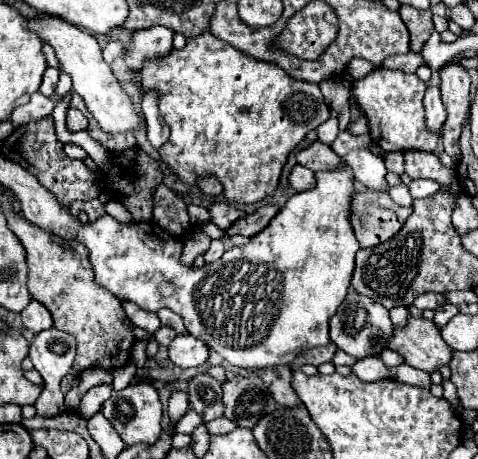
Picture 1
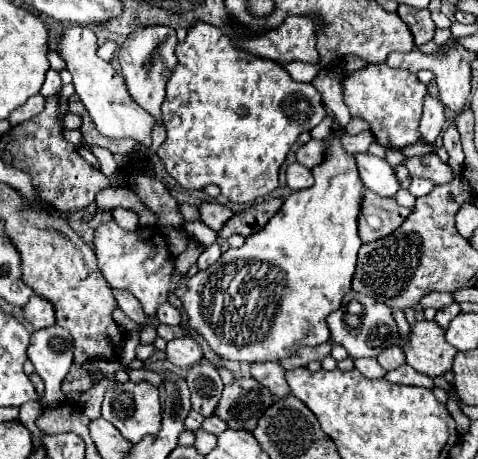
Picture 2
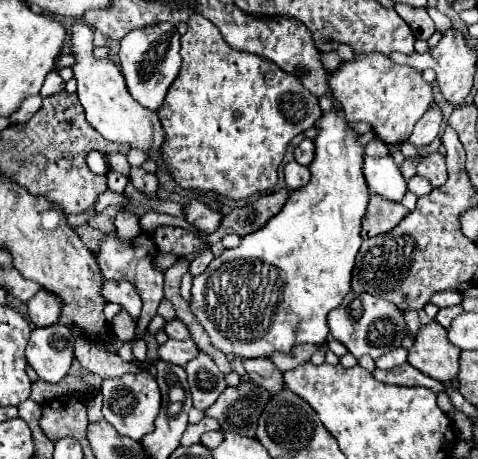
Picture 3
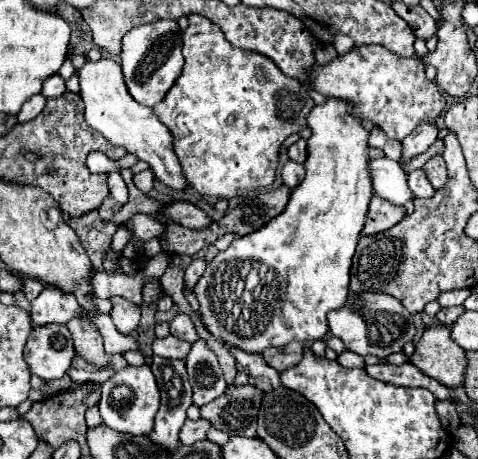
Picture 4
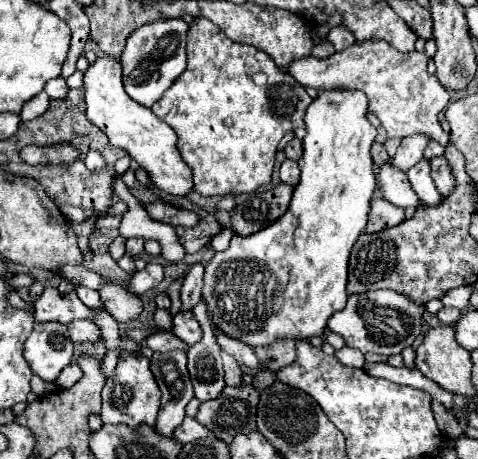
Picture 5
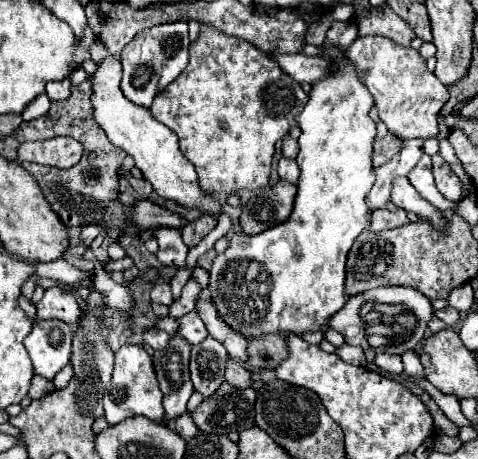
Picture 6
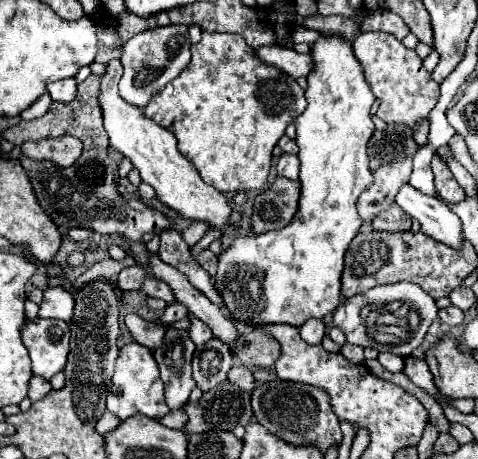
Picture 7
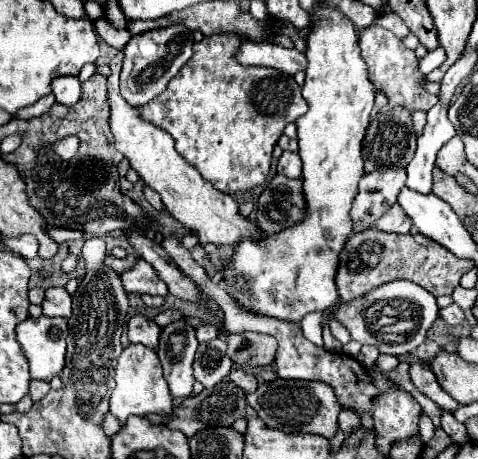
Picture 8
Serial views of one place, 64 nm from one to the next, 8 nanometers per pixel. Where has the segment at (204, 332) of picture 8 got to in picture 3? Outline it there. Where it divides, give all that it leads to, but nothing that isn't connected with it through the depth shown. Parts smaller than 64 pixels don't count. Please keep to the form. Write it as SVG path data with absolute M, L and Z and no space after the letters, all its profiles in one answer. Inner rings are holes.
M172 320L164 326L164 332L168 334L168 338L176 338L176 340L184 340L184 338L190 338L186 326L180 322L180 320Z

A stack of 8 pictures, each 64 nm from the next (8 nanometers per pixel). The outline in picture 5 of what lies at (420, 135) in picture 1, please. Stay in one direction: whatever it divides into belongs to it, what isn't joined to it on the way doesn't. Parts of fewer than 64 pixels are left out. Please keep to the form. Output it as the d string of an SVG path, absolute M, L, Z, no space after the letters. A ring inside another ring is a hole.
M364 40L348 46L334 56L320 60L296 60L290 66L290 74L302 84L324 90L360 90L368 98L368 114L376 114L380 124L386 128L388 138L404 138L410 134L428 134L432 140L438 140L443 147L449 142L449 135L444 132L438 114L446 108L450 94L436 76L426 72L428 56L420 52L402 54L396 48L380 40Z

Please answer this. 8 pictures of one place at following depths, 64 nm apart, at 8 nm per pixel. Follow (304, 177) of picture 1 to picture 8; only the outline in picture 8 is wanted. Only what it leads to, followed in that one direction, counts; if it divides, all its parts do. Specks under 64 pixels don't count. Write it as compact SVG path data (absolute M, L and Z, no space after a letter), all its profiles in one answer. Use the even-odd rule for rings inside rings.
M282 152L278 160L278 174L284 174L288 178L300 178L302 174L302 160L294 152Z

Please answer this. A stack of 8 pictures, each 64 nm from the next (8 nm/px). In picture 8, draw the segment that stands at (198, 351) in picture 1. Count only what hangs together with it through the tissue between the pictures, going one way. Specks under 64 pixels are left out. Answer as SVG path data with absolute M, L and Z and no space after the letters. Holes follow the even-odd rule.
M134 314L128 320L128 340L132 344L144 344L154 350L158 346L160 332L162 332L162 328L156 322L152 322L140 314Z

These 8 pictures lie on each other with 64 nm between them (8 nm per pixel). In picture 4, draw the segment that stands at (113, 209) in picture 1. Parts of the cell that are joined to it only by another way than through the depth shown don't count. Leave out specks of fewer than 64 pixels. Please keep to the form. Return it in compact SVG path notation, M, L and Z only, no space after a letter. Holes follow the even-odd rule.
M118 224L118 230L116 230L114 238L112 238L112 246L116 248L116 252L122 252L132 236L134 236L134 232L126 224Z

